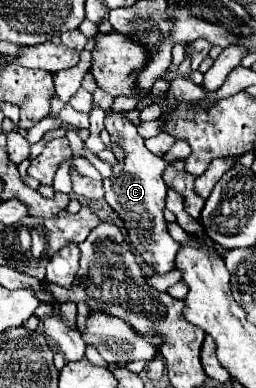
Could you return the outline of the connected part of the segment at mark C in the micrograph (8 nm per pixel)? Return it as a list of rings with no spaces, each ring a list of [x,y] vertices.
[[[109,113],[105,117],[105,129],[111,139],[117,141],[125,149],[125,161],[113,167],[113,177],[105,179],[105,201],[119,213],[125,223],[127,237],[131,241],[133,253],[137,253],[147,265],[155,267],[157,273],[167,273],[175,269],[175,255],[179,251],[179,243],[167,233],[163,207],[167,185],[163,181],[163,171],[167,169],[167,161],[159,155],[153,155],[145,147],[145,137],[139,135],[137,125],[133,125],[125,113]]]

